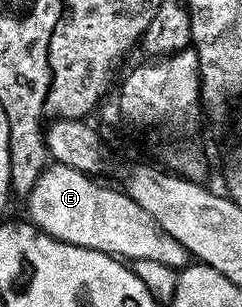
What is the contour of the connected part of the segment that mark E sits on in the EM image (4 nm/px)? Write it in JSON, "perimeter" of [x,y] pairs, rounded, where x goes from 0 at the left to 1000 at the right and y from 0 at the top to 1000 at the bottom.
{"perimeter":[[[198,531],[153,580],[128,629],[103,642],[112,691],[128,700],[116,704],[124,726],[223,782],[248,782],[322,808],[380,808],[405,821],[438,821],[446,834],[521,840],[541,853],[566,844],[632,844],[727,879],[752,876],[777,857],[773,811],[748,801],[748,788],[682,762],[682,749],[665,749],[657,726],[616,697],[599,697],[599,684],[583,684],[583,671],[566,671],[550,645],[533,645],[521,625],[488,609],[438,612],[393,586],[405,583],[380,580],[339,554],[302,554],[264,534]]]}

